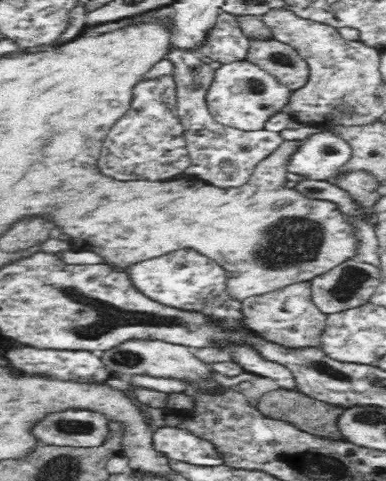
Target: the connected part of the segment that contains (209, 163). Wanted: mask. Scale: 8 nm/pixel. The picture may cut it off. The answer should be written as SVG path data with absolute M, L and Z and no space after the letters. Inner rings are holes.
M174 46L163 58L173 63L171 76L175 82L177 114L183 125L185 142L190 154L190 167L186 169L186 173L204 179L220 189L246 185L254 173L256 164L268 157L283 142L280 134L264 128L241 130L214 121L205 102L214 69L202 62L194 51Z

